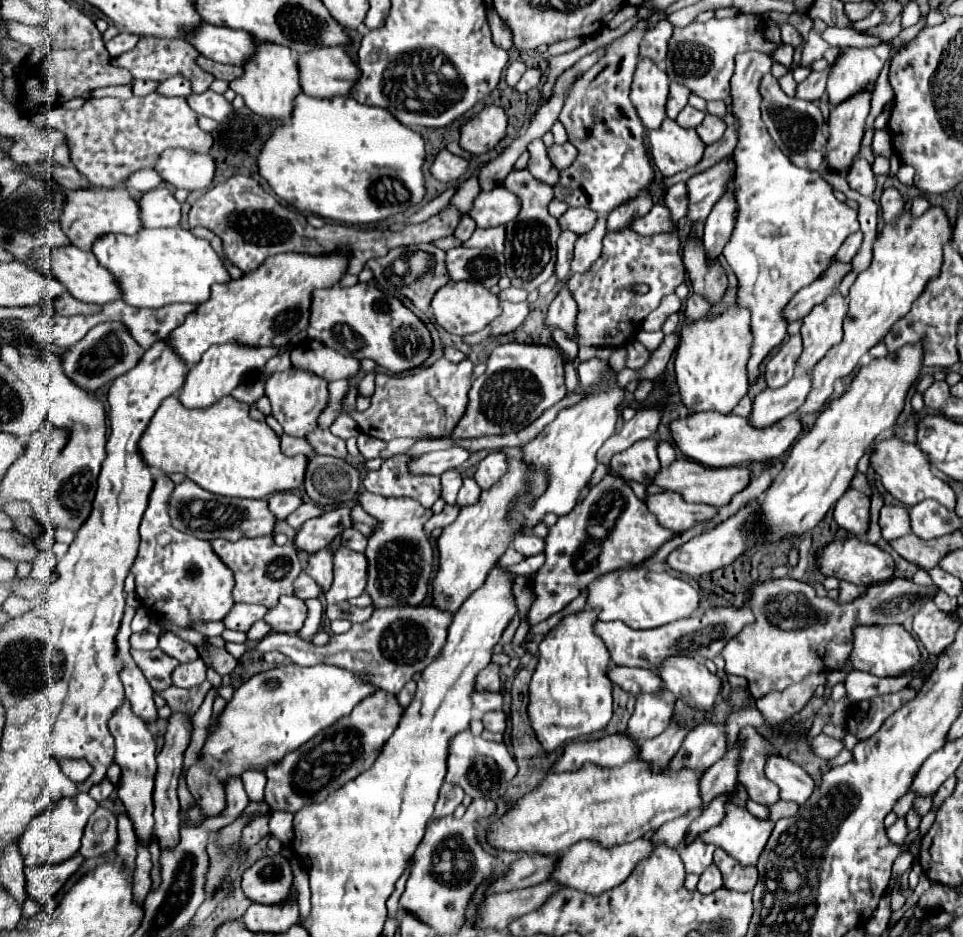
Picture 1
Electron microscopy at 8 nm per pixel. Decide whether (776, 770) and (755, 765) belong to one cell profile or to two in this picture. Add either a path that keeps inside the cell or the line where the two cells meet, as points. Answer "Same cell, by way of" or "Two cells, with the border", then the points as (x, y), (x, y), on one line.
Two cells, with the border (777, 754), (769, 756), (765, 766), (765, 774), (771, 782), (779, 786), (780, 799)

